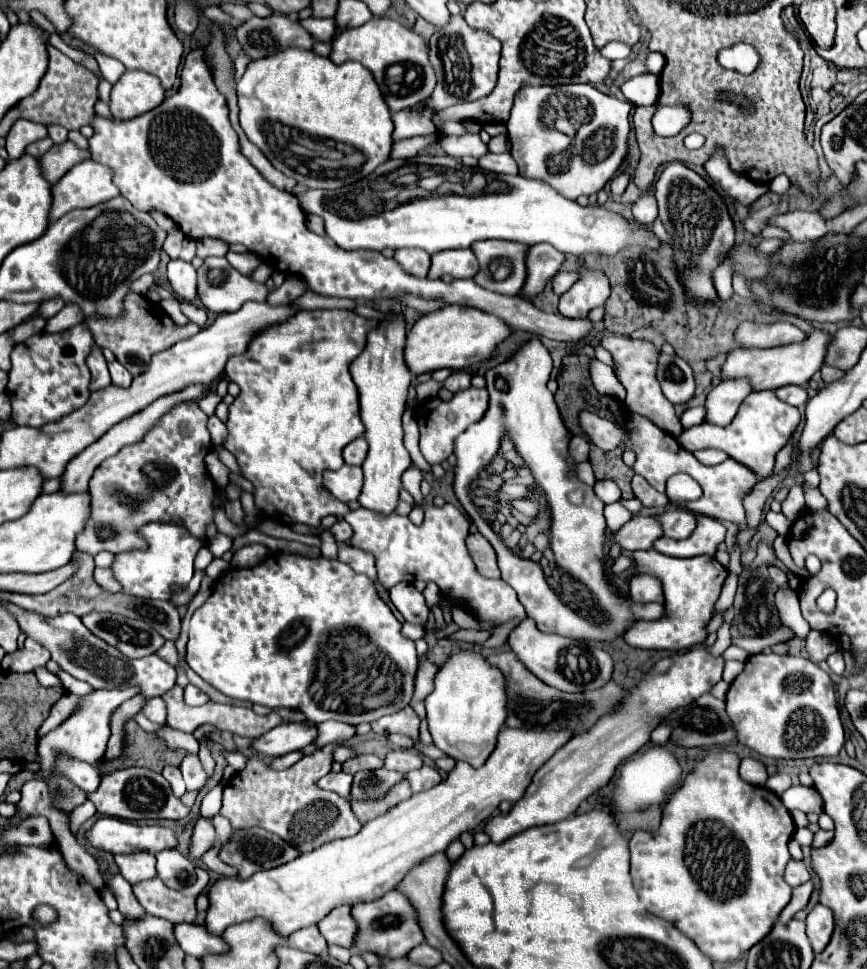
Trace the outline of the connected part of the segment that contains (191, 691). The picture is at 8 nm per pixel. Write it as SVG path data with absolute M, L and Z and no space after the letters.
M186 685L186 689L184 689L184 701L188 705L204 705L206 701L210 701L210 697L206 693L202 693L198 687Z

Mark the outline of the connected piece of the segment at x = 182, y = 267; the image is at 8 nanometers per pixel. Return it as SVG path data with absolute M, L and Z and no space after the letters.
M174 259L168 263L168 281L180 301L194 303L198 297L196 291L196 269L192 263L186 263L182 259Z

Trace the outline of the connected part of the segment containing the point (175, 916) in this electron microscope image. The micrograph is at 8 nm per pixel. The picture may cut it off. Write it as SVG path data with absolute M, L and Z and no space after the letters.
M198 871L198 881L190 889L174 891L162 885L158 877L140 881L134 885L134 895L144 907L146 913L168 919L172 923L192 923L196 919L196 907L194 901L198 893L206 887L208 883L208 873Z

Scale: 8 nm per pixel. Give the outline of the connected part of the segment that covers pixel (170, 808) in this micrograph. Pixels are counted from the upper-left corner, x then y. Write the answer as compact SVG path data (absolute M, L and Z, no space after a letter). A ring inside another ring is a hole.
M130 767L120 769L114 773L102 775L102 781L96 791L86 793L86 797L96 805L100 815L110 815L126 821L138 819L184 819L188 815L188 807L172 793L170 783L162 777L162 773L144 769L144 767Z

